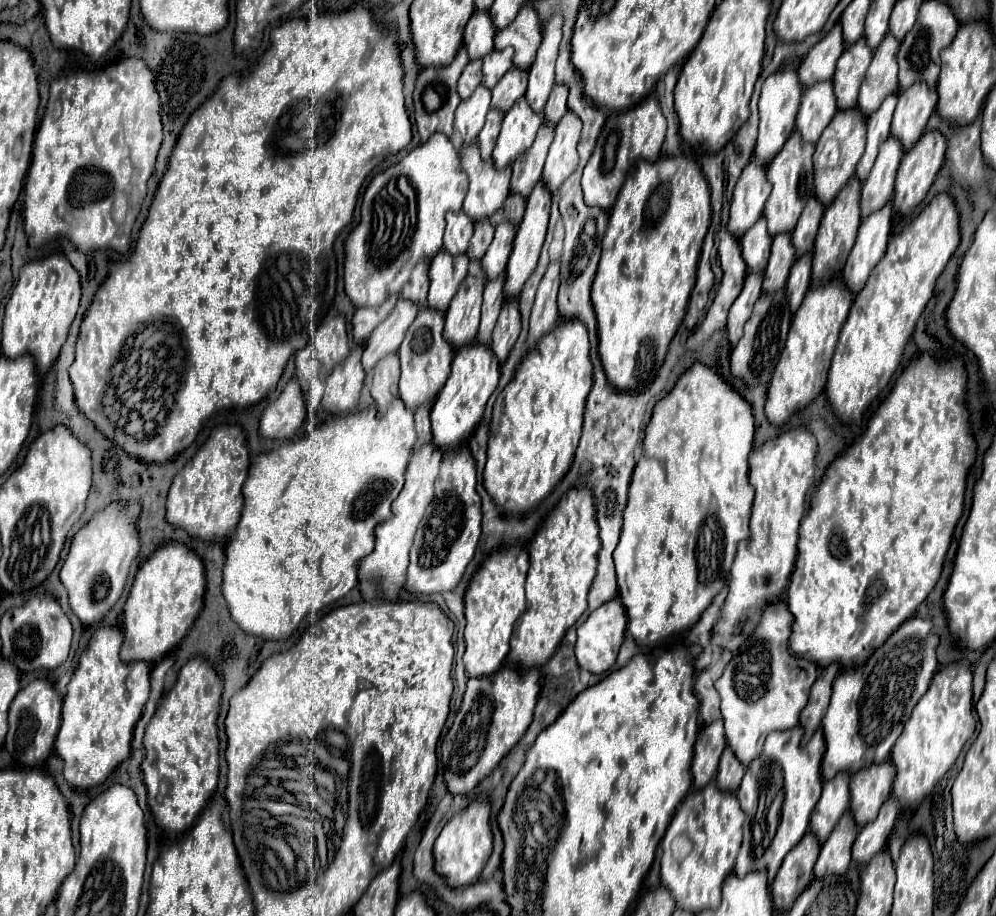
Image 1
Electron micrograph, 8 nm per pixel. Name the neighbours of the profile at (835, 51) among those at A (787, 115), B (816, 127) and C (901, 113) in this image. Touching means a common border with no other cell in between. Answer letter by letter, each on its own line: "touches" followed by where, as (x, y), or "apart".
A: touches (799, 78)
B: touches (817, 83)
C: apart

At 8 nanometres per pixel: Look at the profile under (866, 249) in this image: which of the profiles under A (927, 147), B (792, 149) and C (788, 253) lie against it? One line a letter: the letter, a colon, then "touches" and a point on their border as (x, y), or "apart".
A: touches (892, 208)
B: apart
C: apart

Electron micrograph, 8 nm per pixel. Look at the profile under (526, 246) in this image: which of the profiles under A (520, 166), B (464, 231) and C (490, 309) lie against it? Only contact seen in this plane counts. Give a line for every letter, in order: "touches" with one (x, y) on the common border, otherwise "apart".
A: touches (533, 188)
B: apart
C: touches (503, 286)

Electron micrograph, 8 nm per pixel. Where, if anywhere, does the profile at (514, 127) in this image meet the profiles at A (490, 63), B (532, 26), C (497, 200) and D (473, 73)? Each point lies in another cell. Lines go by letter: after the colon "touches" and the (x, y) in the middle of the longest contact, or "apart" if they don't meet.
A: apart
B: apart
C: touches (499, 168)
D: apart

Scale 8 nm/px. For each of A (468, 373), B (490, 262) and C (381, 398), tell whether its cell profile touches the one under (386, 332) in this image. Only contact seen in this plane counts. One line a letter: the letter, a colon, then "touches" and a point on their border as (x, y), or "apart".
A: apart
B: apart
C: touches (382, 358)

